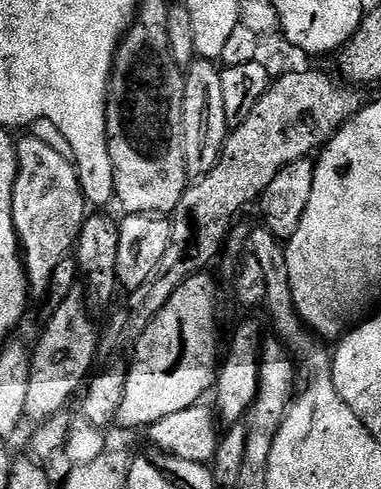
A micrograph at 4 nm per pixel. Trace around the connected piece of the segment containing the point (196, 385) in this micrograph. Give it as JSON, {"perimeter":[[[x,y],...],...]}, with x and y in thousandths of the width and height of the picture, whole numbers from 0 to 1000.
{"perimeter":[[[530,556],[501,564],[488,577],[472,585],[459,597],[459,605],[449,605],[449,613],[438,613],[438,622],[428,630],[428,638],[417,638],[417,646],[407,646],[407,654],[396,654],[396,663],[386,671],[386,679],[375,679],[375,687],[354,701],[354,718],[360,726],[349,732],[349,742],[333,748],[333,785],[323,802],[323,826],[312,826],[312,843],[307,845],[304,869],[331,871],[339,879],[360,879],[388,875],[407,869],[417,859],[428,859],[428,851],[451,851],[459,843],[480,843],[480,834],[501,834],[520,828],[530,820],[528,814],[538,804],[562,796],[570,779],[570,759],[575,755],[575,716],[570,724],[570,585],[546,569],[546,558]]]}

